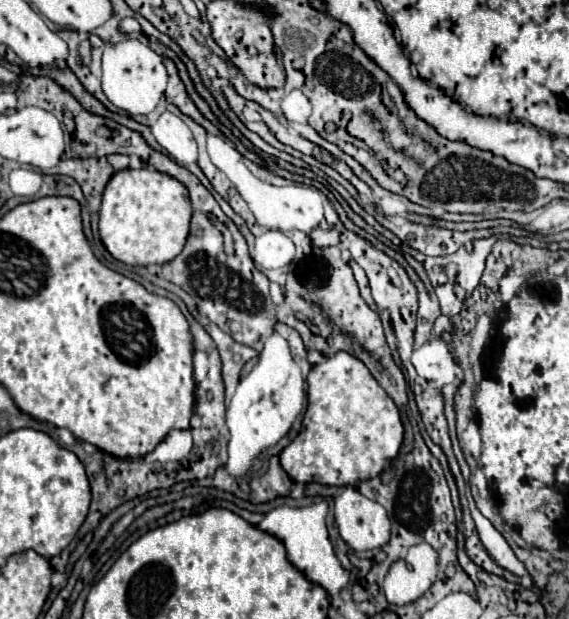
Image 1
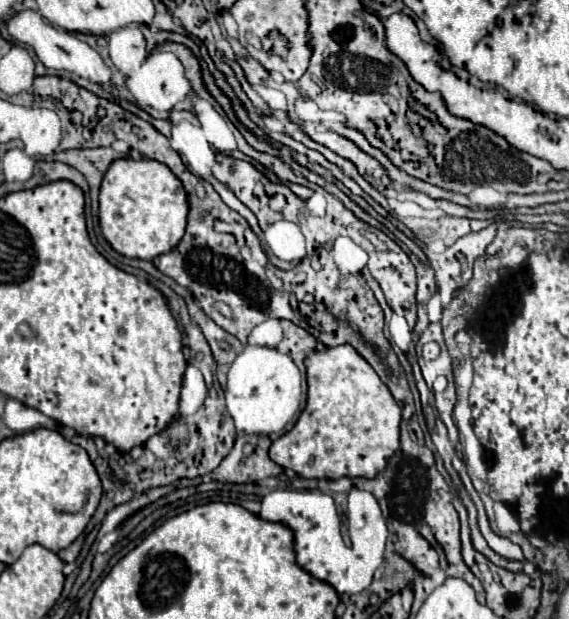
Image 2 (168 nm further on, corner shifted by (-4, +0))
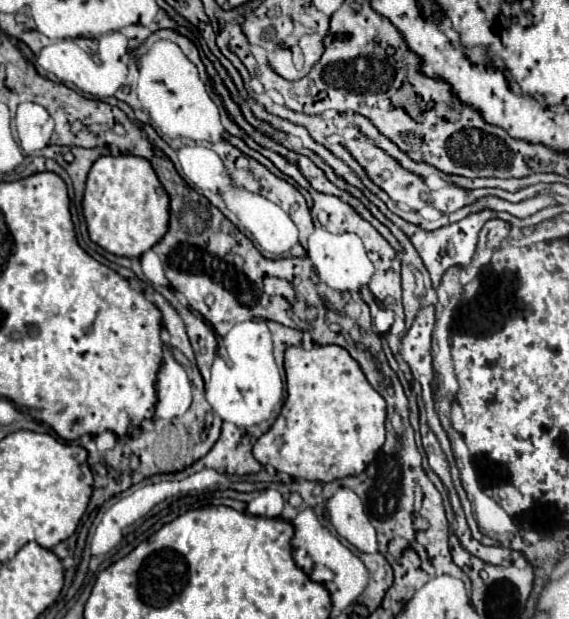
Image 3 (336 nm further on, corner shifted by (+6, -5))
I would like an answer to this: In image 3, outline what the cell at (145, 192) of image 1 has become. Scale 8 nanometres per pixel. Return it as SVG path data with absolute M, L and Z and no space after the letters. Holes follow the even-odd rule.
M99 157L87 177L83 215L91 241L119 257L141 257L169 229L169 195L143 157Z

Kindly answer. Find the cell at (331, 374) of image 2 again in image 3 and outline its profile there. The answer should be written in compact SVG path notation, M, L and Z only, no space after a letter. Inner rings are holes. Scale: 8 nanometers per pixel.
M315 345L313 349L289 347L285 351L287 373L287 401L281 415L271 429L257 439L253 455L261 465L271 465L279 473L287 473L295 479L309 481L335 481L351 475L359 475L373 461L375 453L385 443L385 399L369 385L357 361L339 345Z

